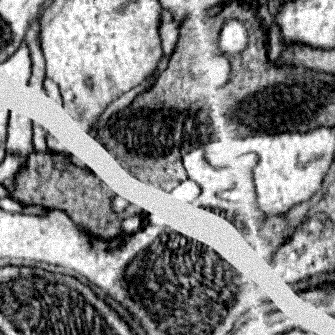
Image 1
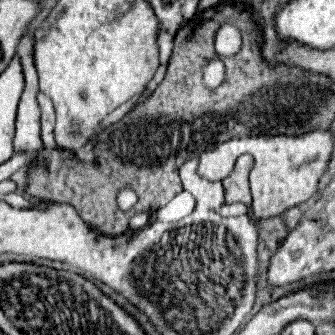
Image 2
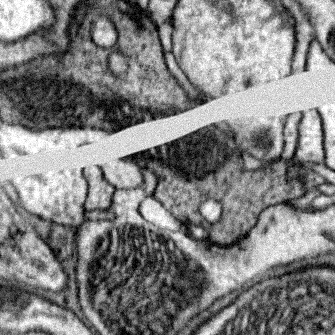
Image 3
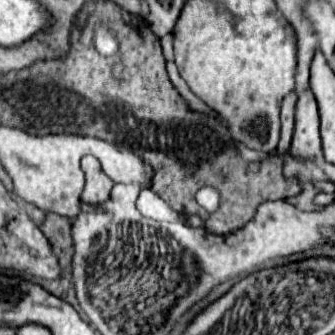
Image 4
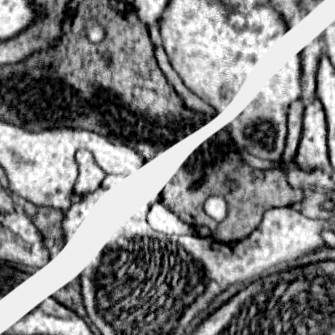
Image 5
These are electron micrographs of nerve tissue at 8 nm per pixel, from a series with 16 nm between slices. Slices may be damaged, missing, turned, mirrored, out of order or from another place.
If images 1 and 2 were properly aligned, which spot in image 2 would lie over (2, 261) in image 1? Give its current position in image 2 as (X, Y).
(7, 260)

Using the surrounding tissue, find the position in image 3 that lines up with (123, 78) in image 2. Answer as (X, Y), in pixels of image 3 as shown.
(208, 67)

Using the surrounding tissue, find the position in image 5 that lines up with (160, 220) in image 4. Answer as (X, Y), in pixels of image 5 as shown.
(171, 233)

